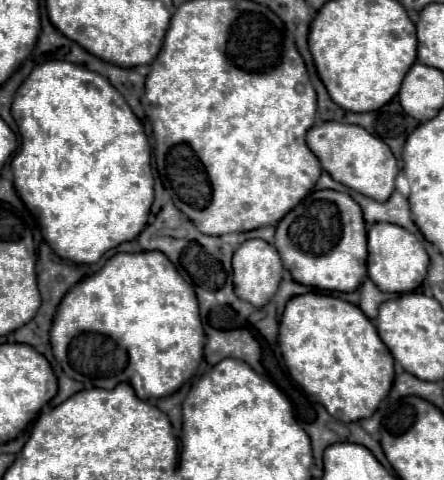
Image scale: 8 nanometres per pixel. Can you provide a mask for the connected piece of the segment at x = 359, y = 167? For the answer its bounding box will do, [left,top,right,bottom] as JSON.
[307,121,399,203]

